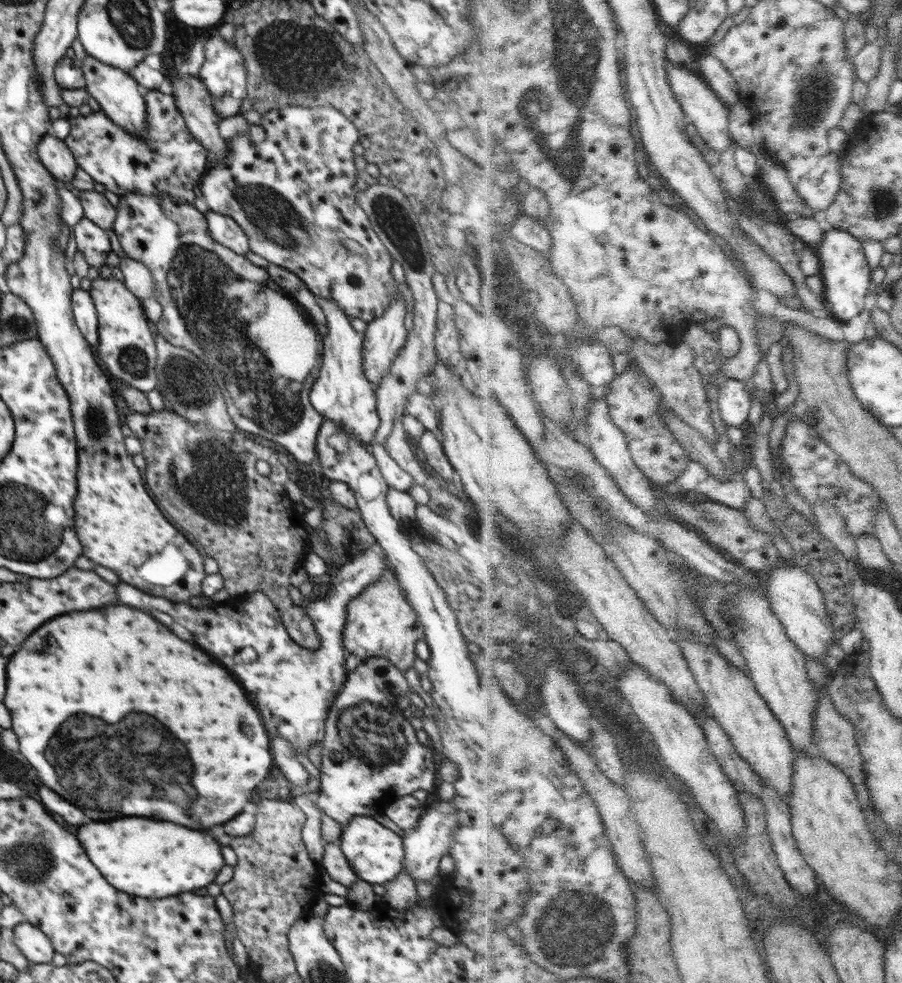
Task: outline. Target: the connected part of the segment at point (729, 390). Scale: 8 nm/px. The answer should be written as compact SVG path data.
M728 379L721 390L720 410L724 421L732 426L742 426L748 422L750 410L752 410L752 392L748 389L749 382L737 379Z

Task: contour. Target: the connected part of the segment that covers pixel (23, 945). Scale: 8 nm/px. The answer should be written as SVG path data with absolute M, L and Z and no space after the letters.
M28 921L13 928L13 943L22 951L30 963L52 963L55 950L51 940Z

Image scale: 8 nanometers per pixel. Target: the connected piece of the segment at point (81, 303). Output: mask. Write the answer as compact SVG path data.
M73 290L71 297L75 323L90 346L98 346L97 312L88 291Z

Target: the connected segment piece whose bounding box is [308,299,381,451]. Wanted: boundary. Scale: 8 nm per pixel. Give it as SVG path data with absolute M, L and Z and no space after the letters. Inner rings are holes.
M318 300L328 321L328 335L324 337L322 366L318 378L311 387L311 406L326 419L337 422L344 432L359 440L372 451L375 432L381 420L377 414L375 389L366 380L363 368L362 347L364 338L362 333L356 333L351 324L351 318L334 301Z

